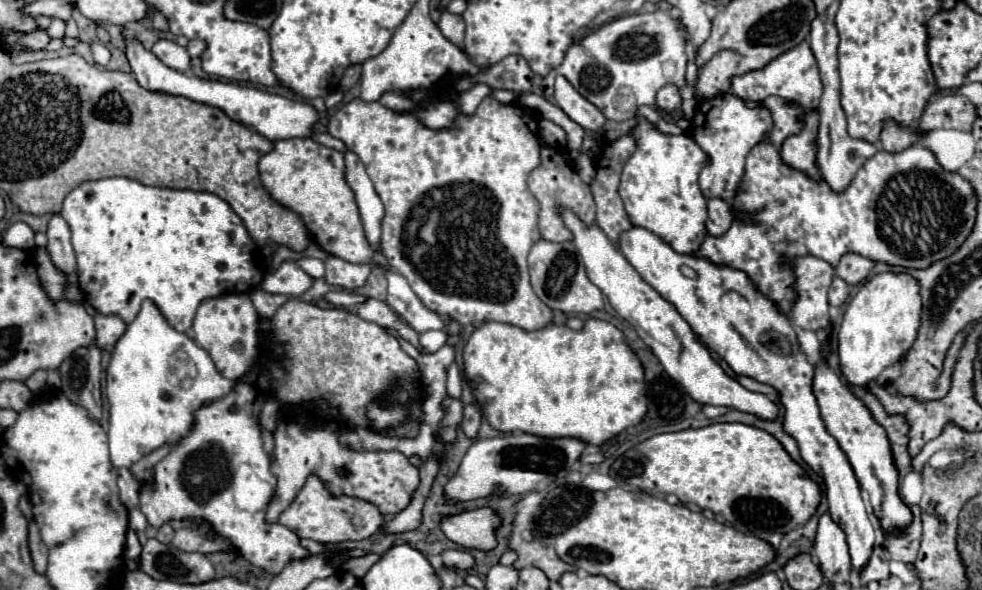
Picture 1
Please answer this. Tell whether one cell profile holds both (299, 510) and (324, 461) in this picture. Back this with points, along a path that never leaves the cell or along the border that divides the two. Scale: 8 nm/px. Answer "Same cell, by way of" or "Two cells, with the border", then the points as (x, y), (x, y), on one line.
Two cells, with the border (279, 522), (280, 515), (292, 504), (292, 501), (294, 501), (310, 475), (318, 475), (332, 495), (349, 495), (351, 497)

